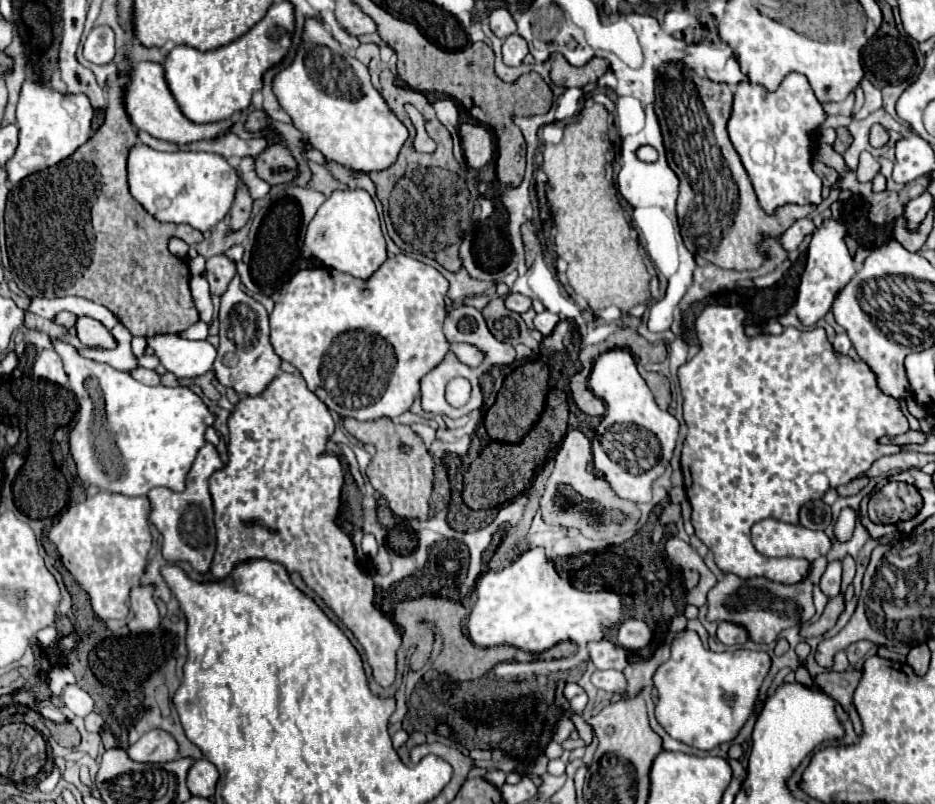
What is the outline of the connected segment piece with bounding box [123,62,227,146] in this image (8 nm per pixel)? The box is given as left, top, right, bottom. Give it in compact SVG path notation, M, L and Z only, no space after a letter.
M133 62L131 64L129 78L127 78L127 84L125 84L125 94L123 94L123 106L125 106L125 112L127 112L133 128L145 130L153 138L175 142L179 146L189 144L189 142L197 142L197 140L215 138L215 136L221 136L221 134L227 132L225 122L205 124L205 126L197 126L197 124L189 122L181 114L177 102L173 102L173 94L167 88L167 82L165 82L163 66L155 64L155 62Z

